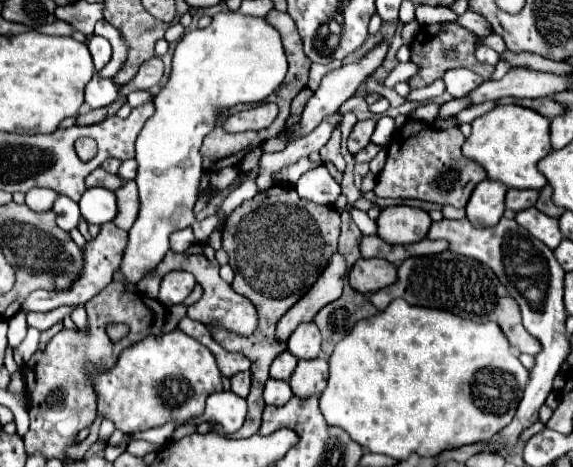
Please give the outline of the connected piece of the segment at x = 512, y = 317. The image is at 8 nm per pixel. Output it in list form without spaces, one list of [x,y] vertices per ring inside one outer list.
[[[445,251],[445,253],[437,253],[437,255],[409,257],[399,265],[397,271],[399,271],[399,281],[395,285],[369,295],[369,301],[373,301],[373,305],[379,311],[383,311],[393,299],[401,297],[409,305],[451,311],[451,313],[471,319],[471,321],[495,321],[503,329],[509,343],[519,353],[527,353],[527,355],[535,357],[541,351],[541,343],[525,331],[515,299],[499,283],[499,279],[493,275],[493,271],[489,267],[485,267],[483,263],[463,257],[463,255],[455,255],[451,251]]]

